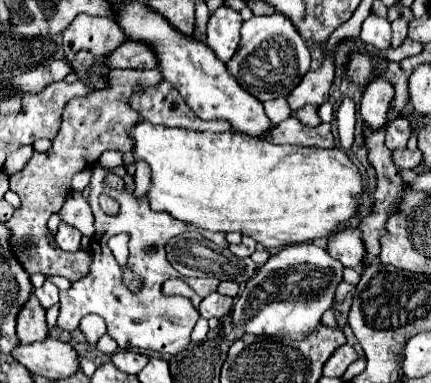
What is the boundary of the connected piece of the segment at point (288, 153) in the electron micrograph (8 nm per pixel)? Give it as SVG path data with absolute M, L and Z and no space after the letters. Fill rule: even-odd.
M151 122L137 124L131 130L131 138L135 140L135 158L143 158L153 172L153 182L147 190L151 208L169 212L173 218L197 228L241 232L265 248L283 248L315 238L329 238L345 228L361 208L359 194L363 192L363 176L351 158L337 148L275 146L239 132L189 132L183 128L155 126Z

